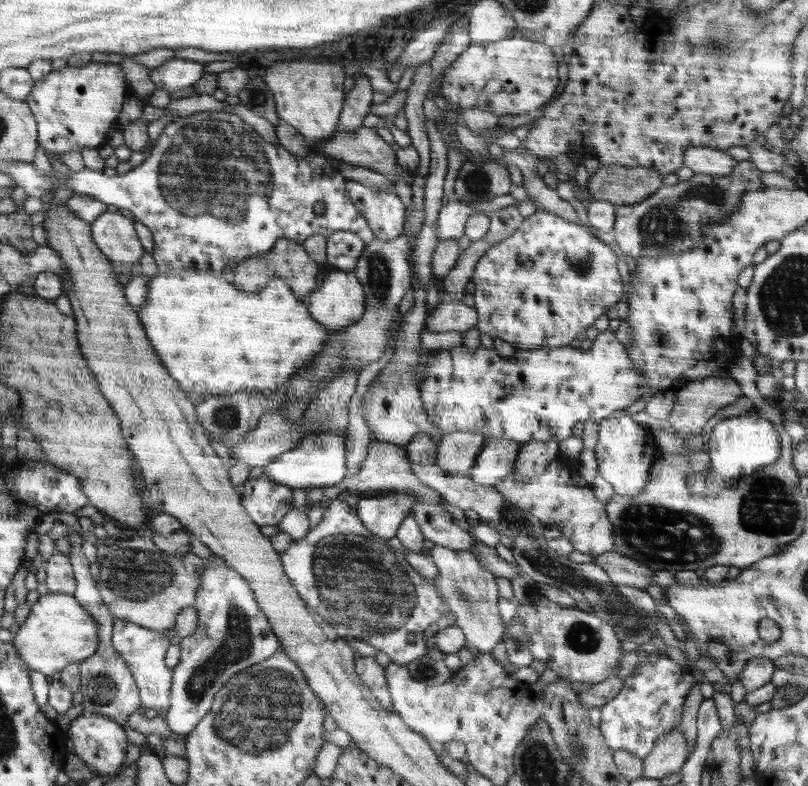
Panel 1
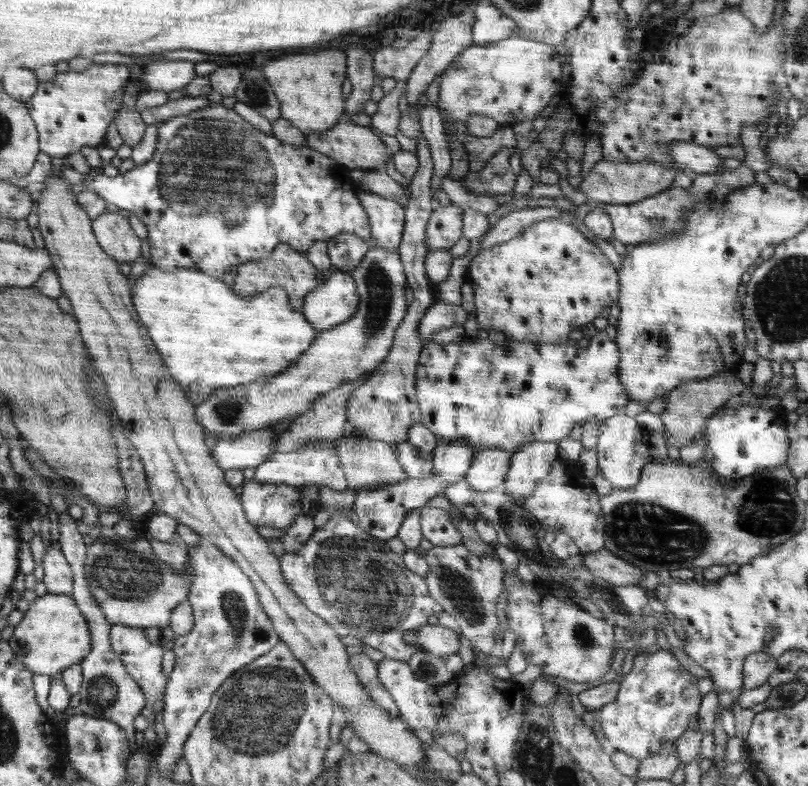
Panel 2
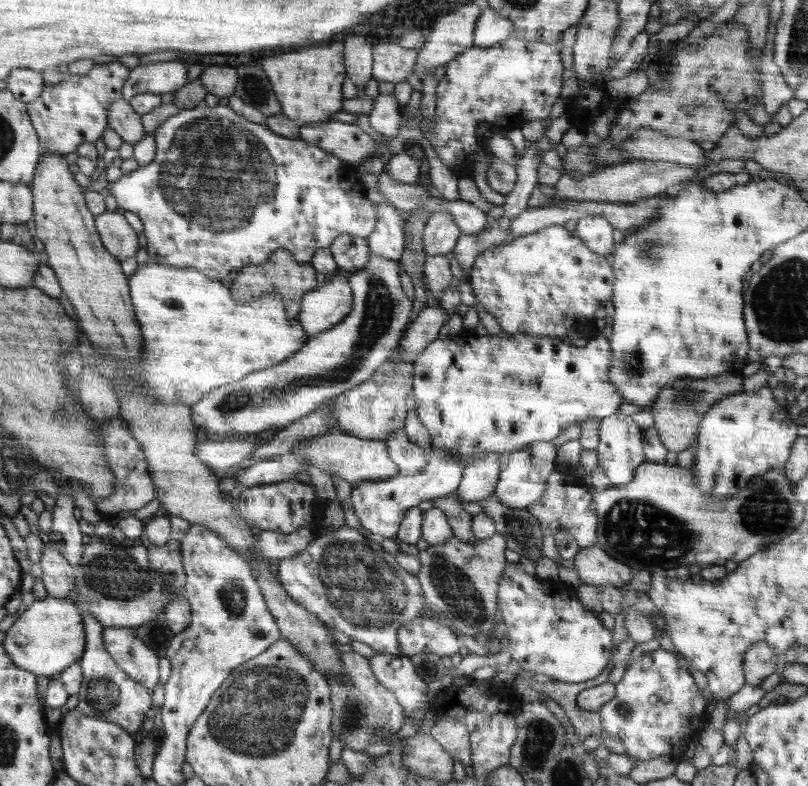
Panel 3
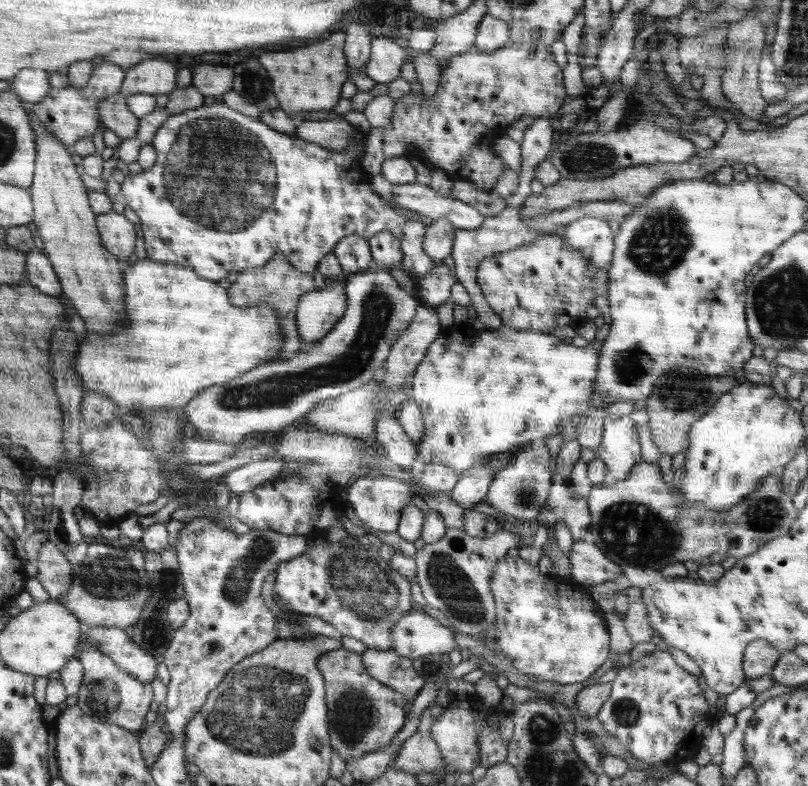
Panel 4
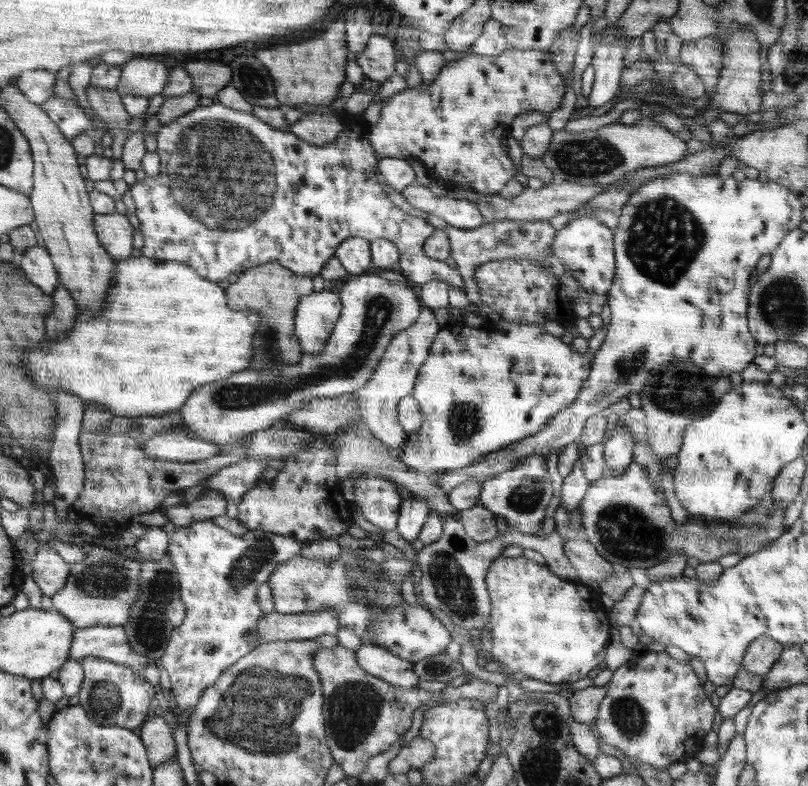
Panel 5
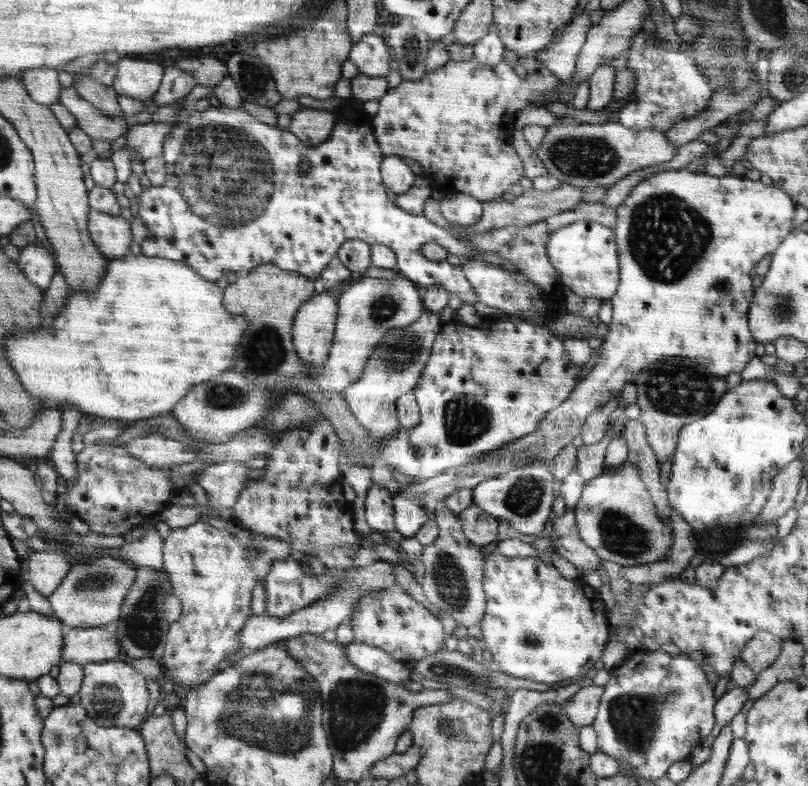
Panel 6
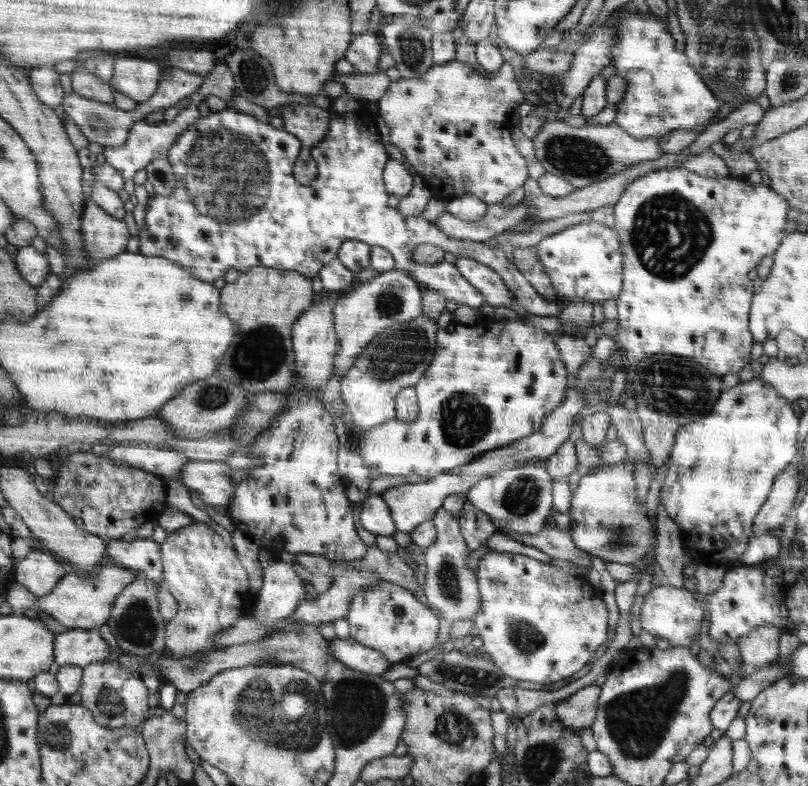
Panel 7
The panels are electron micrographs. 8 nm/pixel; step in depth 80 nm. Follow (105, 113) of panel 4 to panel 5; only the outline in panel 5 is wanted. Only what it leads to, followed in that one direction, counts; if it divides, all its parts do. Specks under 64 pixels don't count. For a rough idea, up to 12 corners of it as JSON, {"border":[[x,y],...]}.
{"border":[[88,86],[86,98],[104,123],[126,128],[131,115],[115,90]]}

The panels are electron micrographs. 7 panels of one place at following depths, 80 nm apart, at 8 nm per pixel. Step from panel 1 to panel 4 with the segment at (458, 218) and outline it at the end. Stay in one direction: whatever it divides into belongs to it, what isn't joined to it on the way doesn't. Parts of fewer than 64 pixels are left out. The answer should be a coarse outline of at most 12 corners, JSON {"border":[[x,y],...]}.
{"border":[[446,219],[426,228],[425,253],[443,261],[456,228]]}

